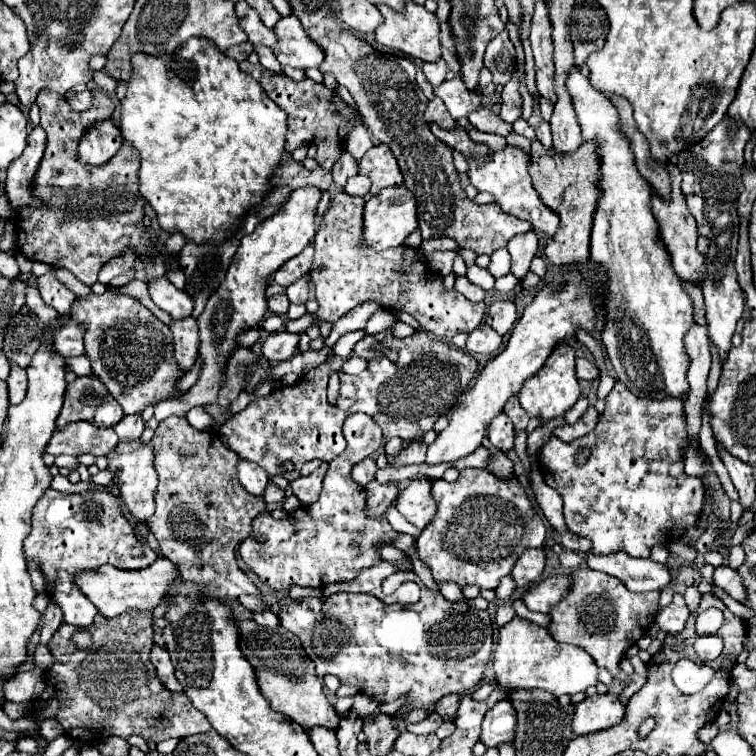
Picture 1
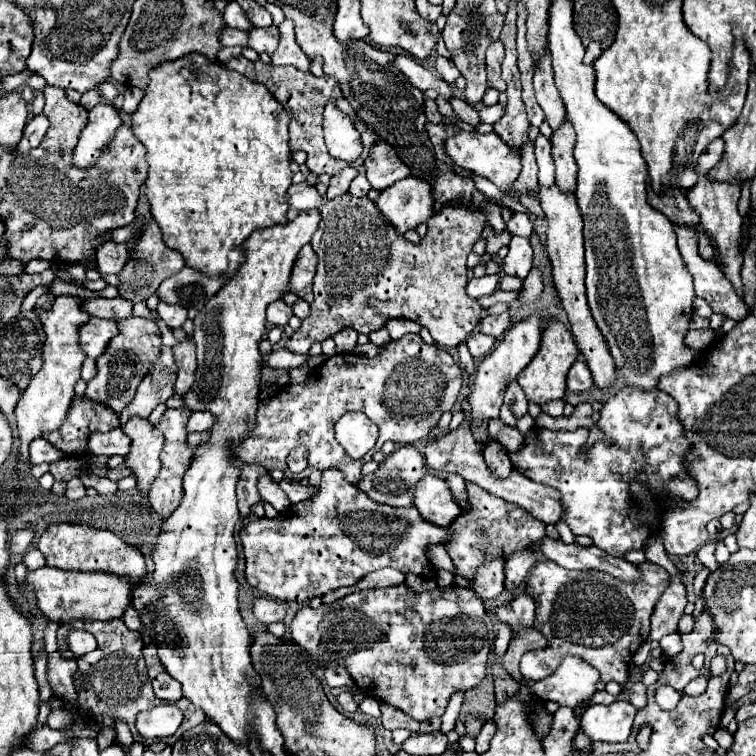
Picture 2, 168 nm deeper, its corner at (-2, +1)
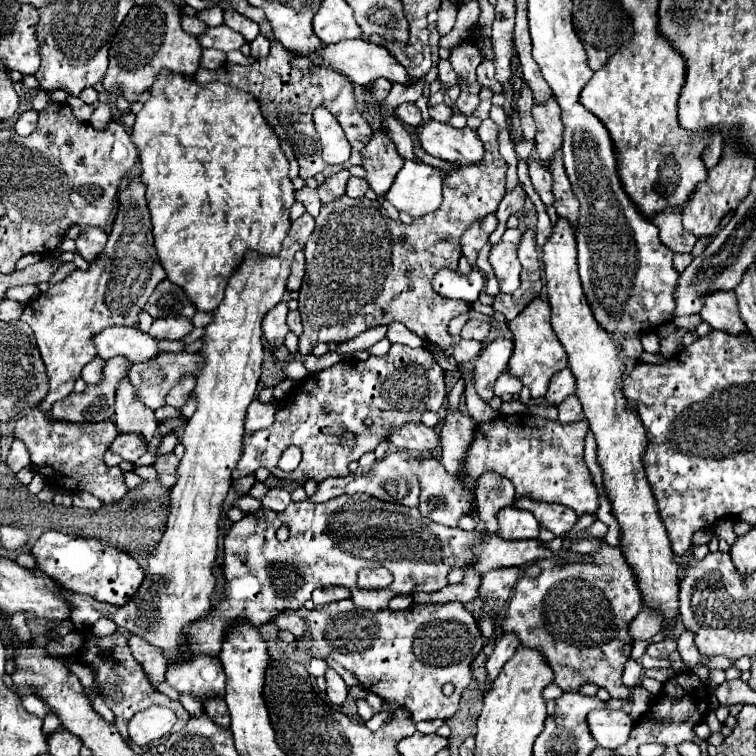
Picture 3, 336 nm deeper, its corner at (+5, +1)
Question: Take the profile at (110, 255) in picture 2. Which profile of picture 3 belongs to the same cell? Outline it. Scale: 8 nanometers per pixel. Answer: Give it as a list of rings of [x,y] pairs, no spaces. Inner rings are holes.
[[[84,226],[80,236],[76,238],[76,250],[80,252],[80,256],[86,262],[92,262],[102,250],[104,250],[104,242],[108,240],[108,234],[98,228],[98,226]]]

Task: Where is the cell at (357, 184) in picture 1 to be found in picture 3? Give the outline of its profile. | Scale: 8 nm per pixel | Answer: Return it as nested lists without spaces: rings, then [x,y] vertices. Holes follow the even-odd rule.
[[[350,178],[348,180],[348,188],[346,188],[346,196],[350,198],[362,198],[368,190],[368,182],[364,178]]]

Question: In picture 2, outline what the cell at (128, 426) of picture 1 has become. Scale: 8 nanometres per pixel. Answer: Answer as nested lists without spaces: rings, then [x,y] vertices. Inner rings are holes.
[[[161,346],[161,356],[153,364],[151,372],[141,380],[135,398],[131,404],[119,414],[121,424],[131,420],[133,416],[137,418],[149,418],[153,408],[161,402],[165,402],[173,394],[173,386],[176,381],[177,366],[171,354],[169,346]]]

